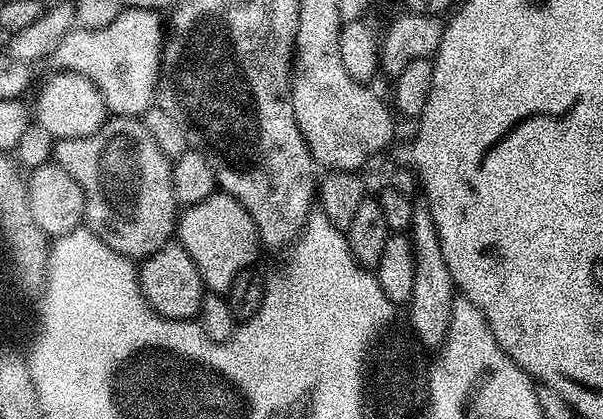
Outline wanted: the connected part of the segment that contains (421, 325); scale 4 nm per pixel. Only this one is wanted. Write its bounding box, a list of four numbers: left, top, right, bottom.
[409,198,457,350]

